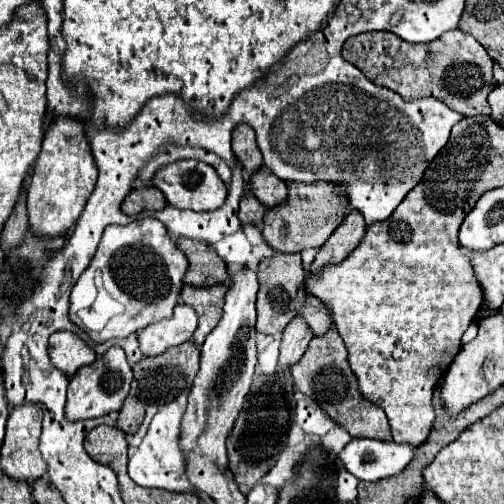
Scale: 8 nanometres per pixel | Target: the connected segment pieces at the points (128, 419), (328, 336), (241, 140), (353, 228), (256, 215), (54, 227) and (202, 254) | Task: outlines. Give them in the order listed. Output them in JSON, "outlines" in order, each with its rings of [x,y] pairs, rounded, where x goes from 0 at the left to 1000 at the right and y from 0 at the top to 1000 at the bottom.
{"outlines":[[[[252,786],[244,810],[236,813],[232,849],[240,849],[248,861],[268,861],[284,837],[284,825],[288,825],[284,802],[268,786]]],[[[665,647],[645,659],[645,667],[625,667],[601,710],[577,726],[577,742],[593,778],[625,794],[673,845],[681,845],[700,869],[744,869],[744,873],[776,873],[776,853],[768,837],[768,821],[756,806],[724,794],[708,770],[704,742],[688,718],[685,683],[665,655]]],[[[474,246],[462,258],[462,306],[478,321],[482,341],[498,349],[498,341],[510,341],[510,333],[522,329],[522,310],[506,282],[506,262],[490,246]]],[[[696,417],[685,429],[685,437],[665,452],[665,460],[653,468],[653,476],[629,496],[617,536],[629,540],[645,524],[673,524],[677,516],[685,516],[685,508],[692,508],[704,496],[704,488],[716,480],[716,472],[724,468],[724,456],[728,456],[728,444],[716,421]]],[[[490,381],[478,393],[478,409],[474,409],[474,437],[482,448],[502,444],[502,448],[518,448],[518,437],[526,429],[526,409],[502,389],[502,381]]],[[[113,234],[89,274],[54,373],[58,452],[81,472],[113,472],[149,444],[188,373],[192,329],[165,266],[165,250],[149,238]]],[[[359,472],[351,480],[359,500],[375,516],[375,536],[363,552],[367,563],[387,567],[387,571],[407,571],[407,567],[431,567],[450,556],[450,528],[442,516],[423,516],[435,512],[423,492],[407,480],[395,476],[375,476]]]]}

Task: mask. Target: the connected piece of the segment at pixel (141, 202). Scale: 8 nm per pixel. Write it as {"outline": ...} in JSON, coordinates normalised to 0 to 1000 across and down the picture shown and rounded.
{"outline":[[[284,369],[284,373],[268,373],[240,405],[240,417],[248,425],[276,425],[276,421],[308,421],[308,417],[323,417],[331,409],[327,385],[308,373],[308,369]]]}

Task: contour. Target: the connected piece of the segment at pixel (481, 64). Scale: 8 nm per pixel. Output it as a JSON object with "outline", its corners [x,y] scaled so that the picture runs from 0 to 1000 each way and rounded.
{"outline":[[[895,60],[847,87],[815,87],[776,63],[728,63],[681,87],[681,115],[704,127],[740,167],[784,179],[800,198],[859,190],[919,230],[970,226],[966,187],[978,179],[978,119],[962,95],[915,60]]]}

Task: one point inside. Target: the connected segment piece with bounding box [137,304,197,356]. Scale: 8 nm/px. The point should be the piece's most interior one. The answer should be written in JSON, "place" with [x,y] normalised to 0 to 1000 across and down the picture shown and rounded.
{"place":[310,671]}

